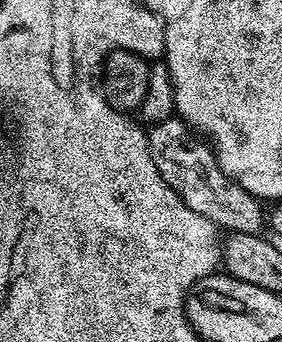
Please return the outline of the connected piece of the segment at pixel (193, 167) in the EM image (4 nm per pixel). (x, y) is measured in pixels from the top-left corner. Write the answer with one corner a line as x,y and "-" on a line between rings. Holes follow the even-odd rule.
164,119
156,128
148,131
148,144
158,149
158,162
165,181
202,217
206,217
217,228
227,232
242,231
255,235
266,227
266,211
260,207
261,200
242,189
231,176
220,168
220,160
215,150
207,142
198,138
197,132
183,119
-
204,142
204,143
199,143

